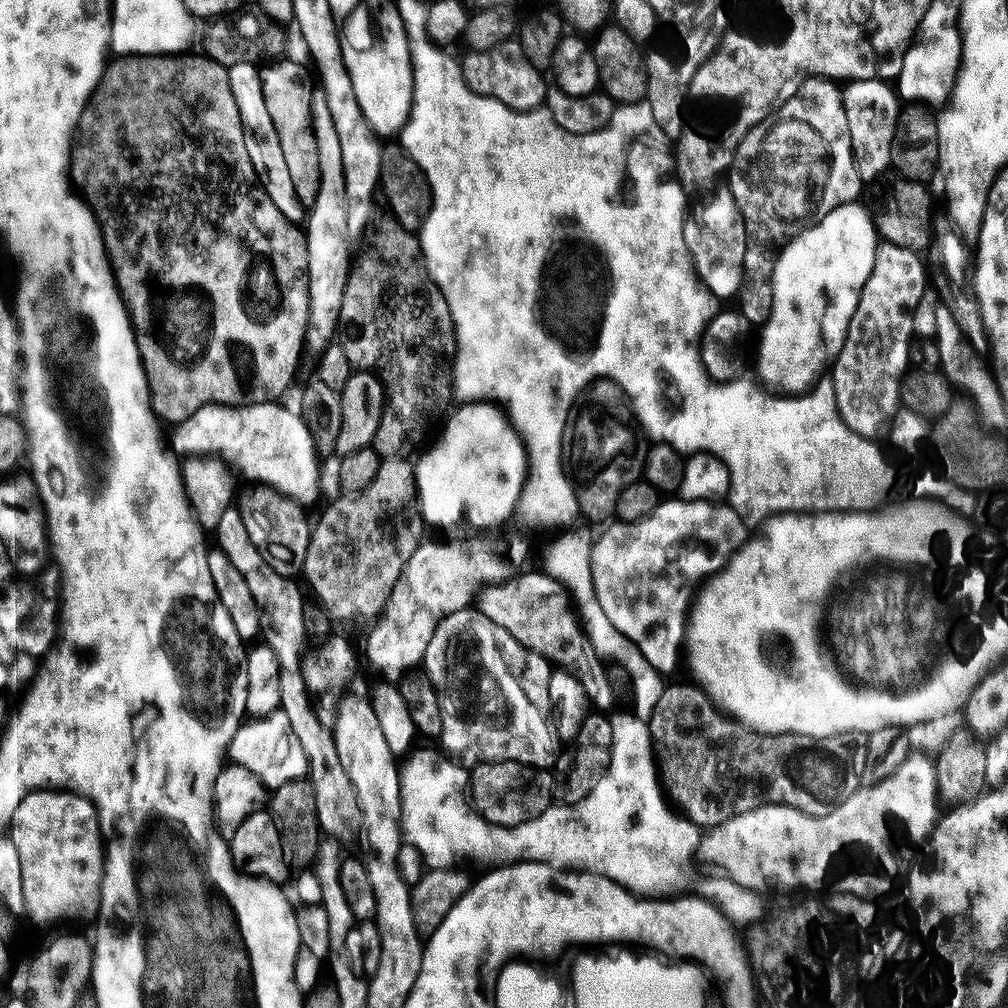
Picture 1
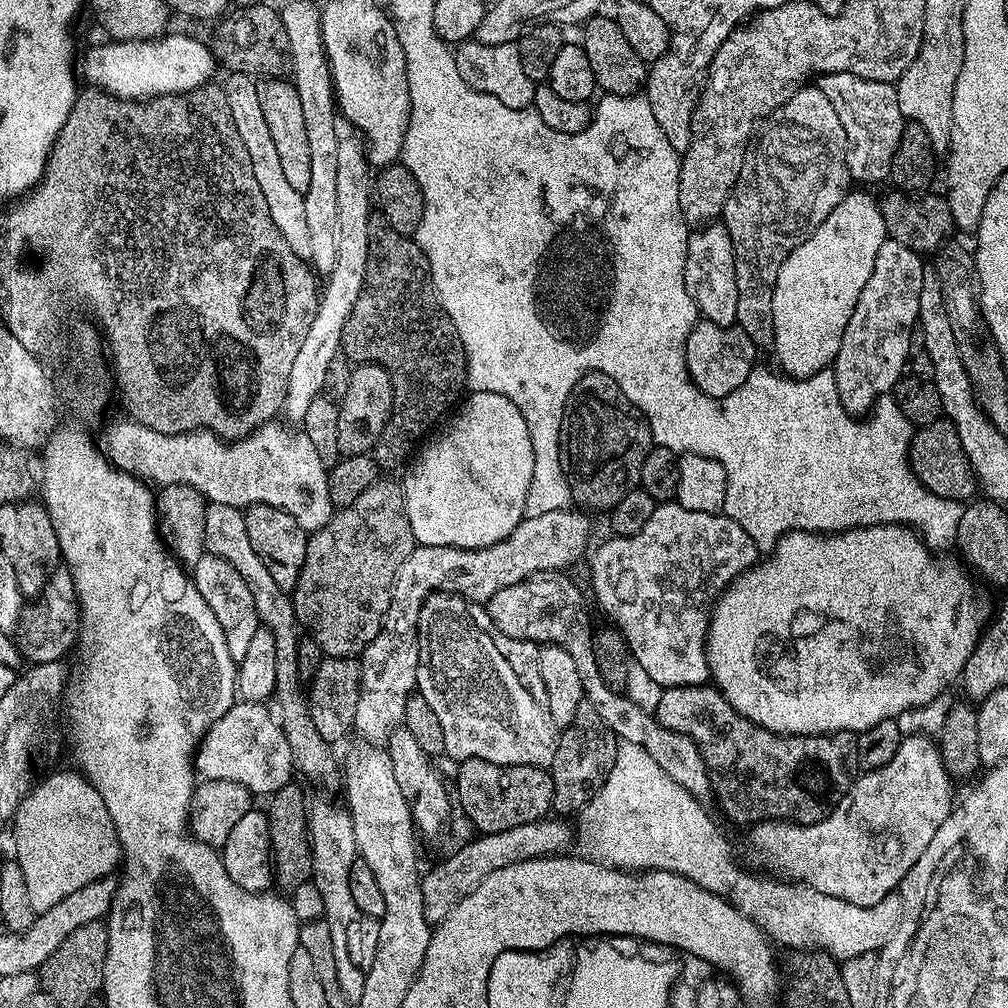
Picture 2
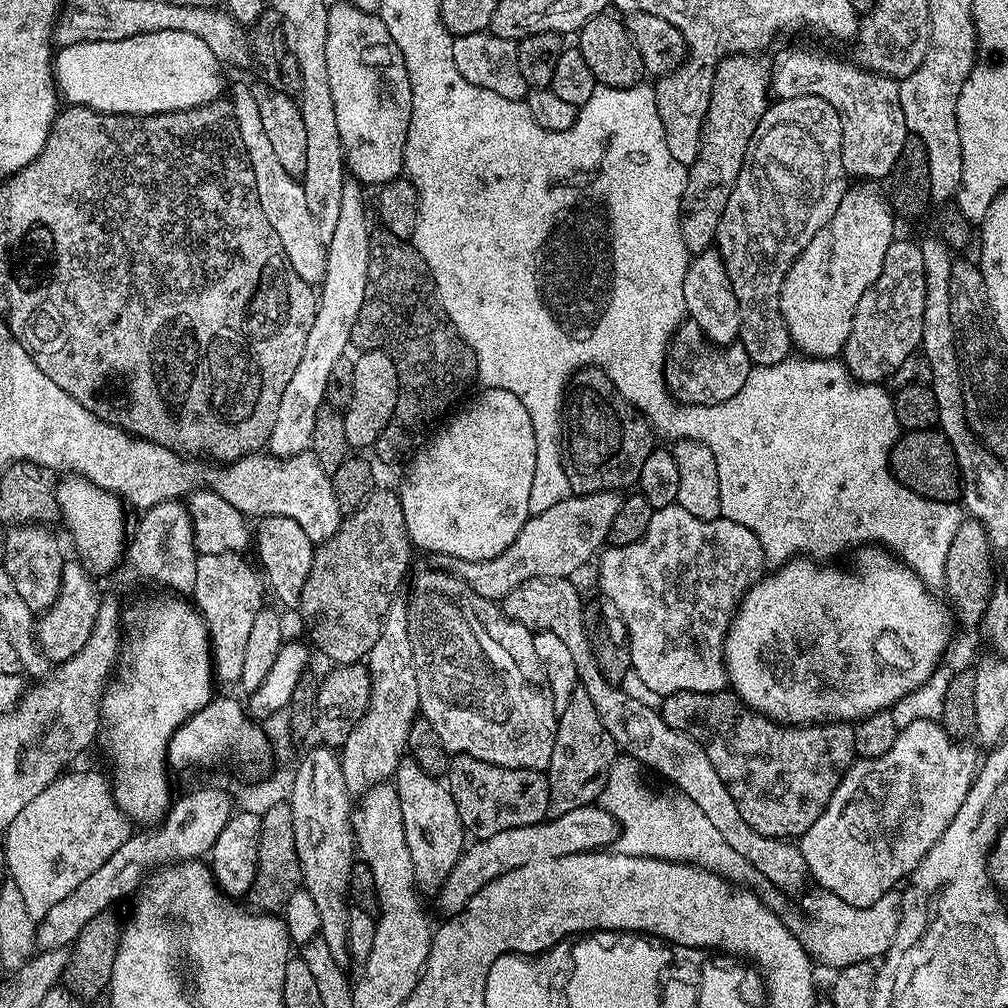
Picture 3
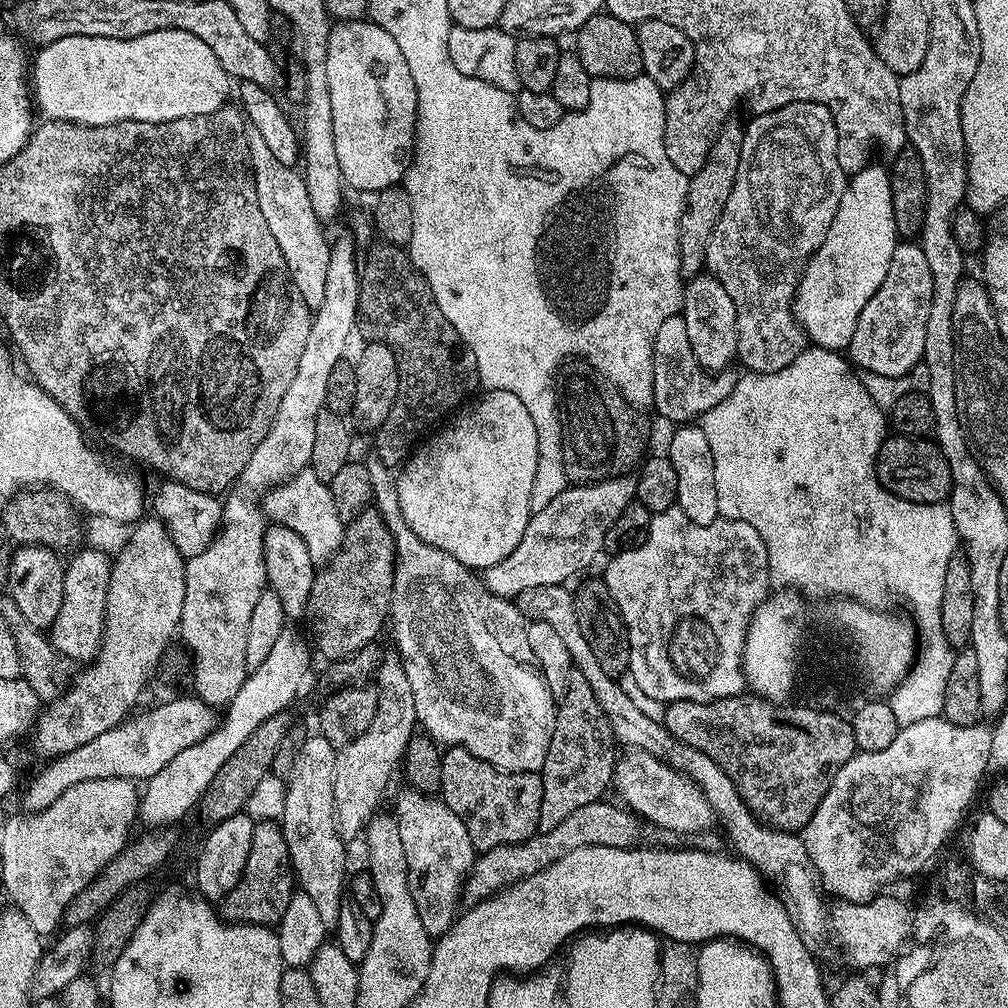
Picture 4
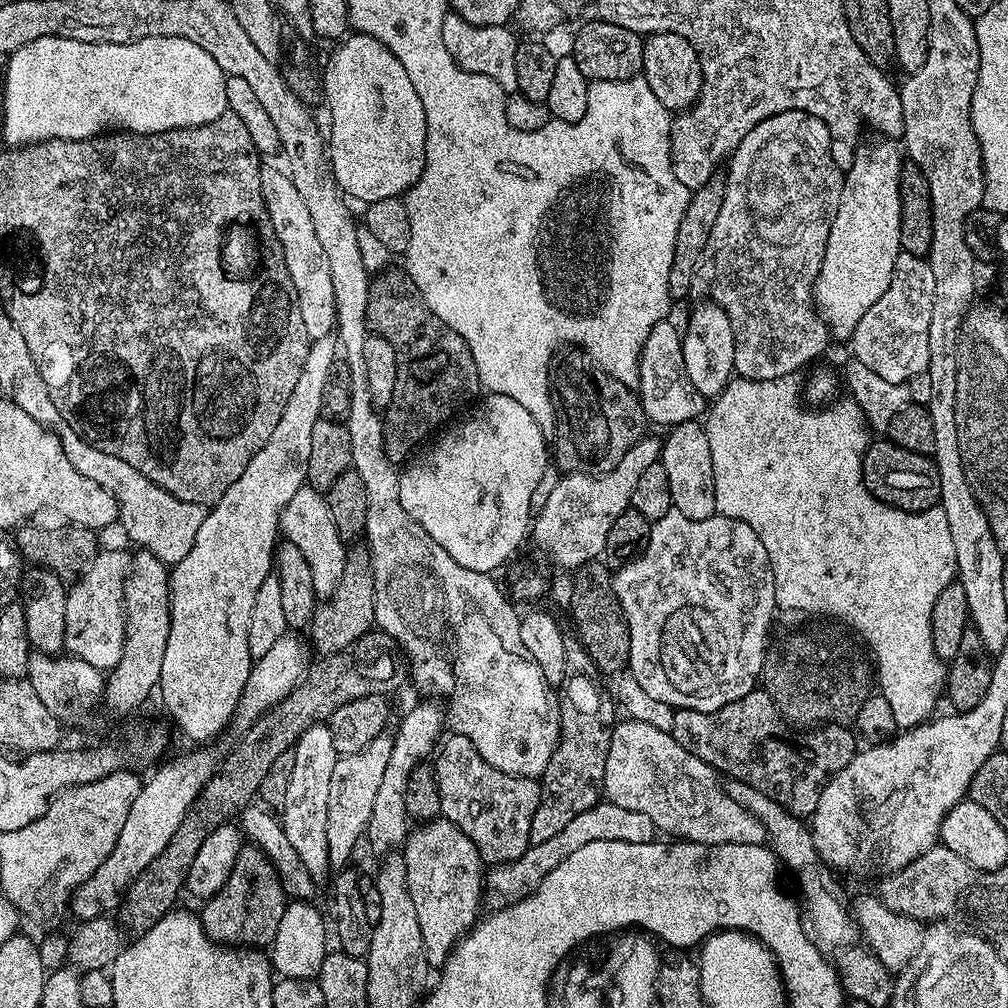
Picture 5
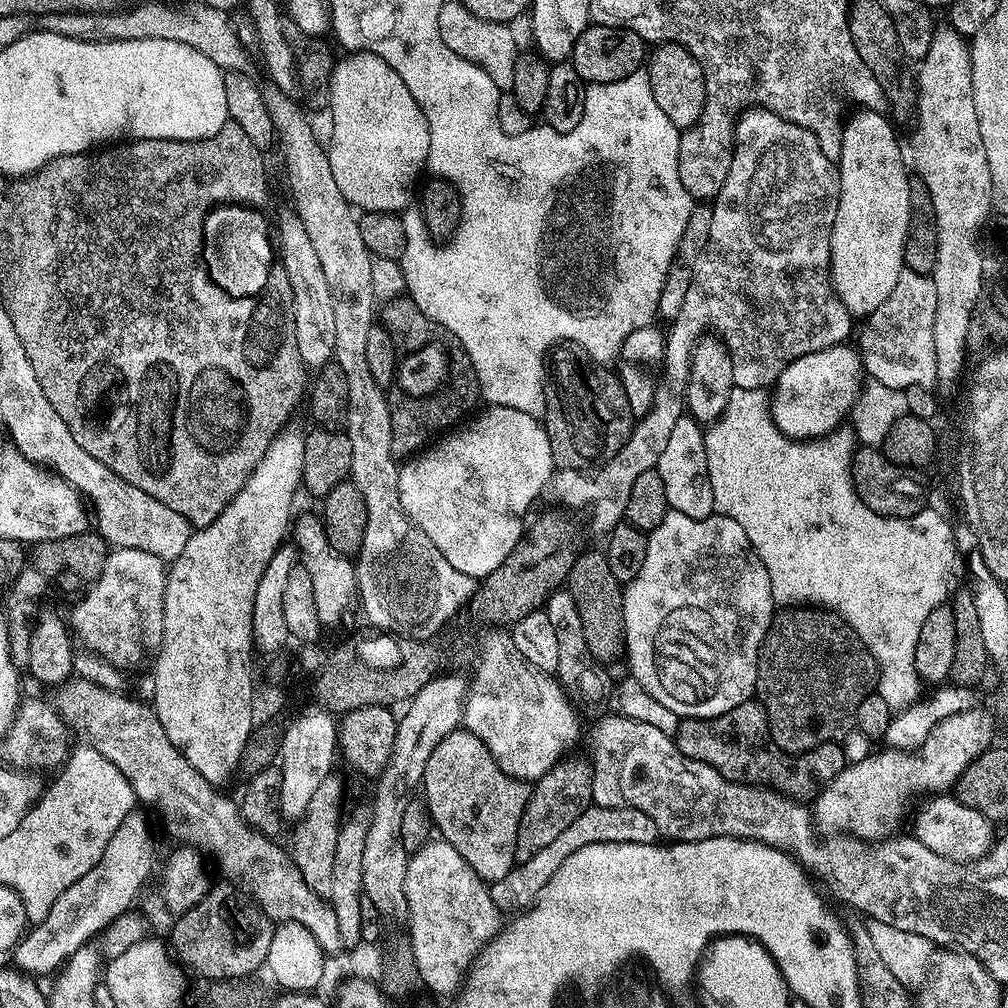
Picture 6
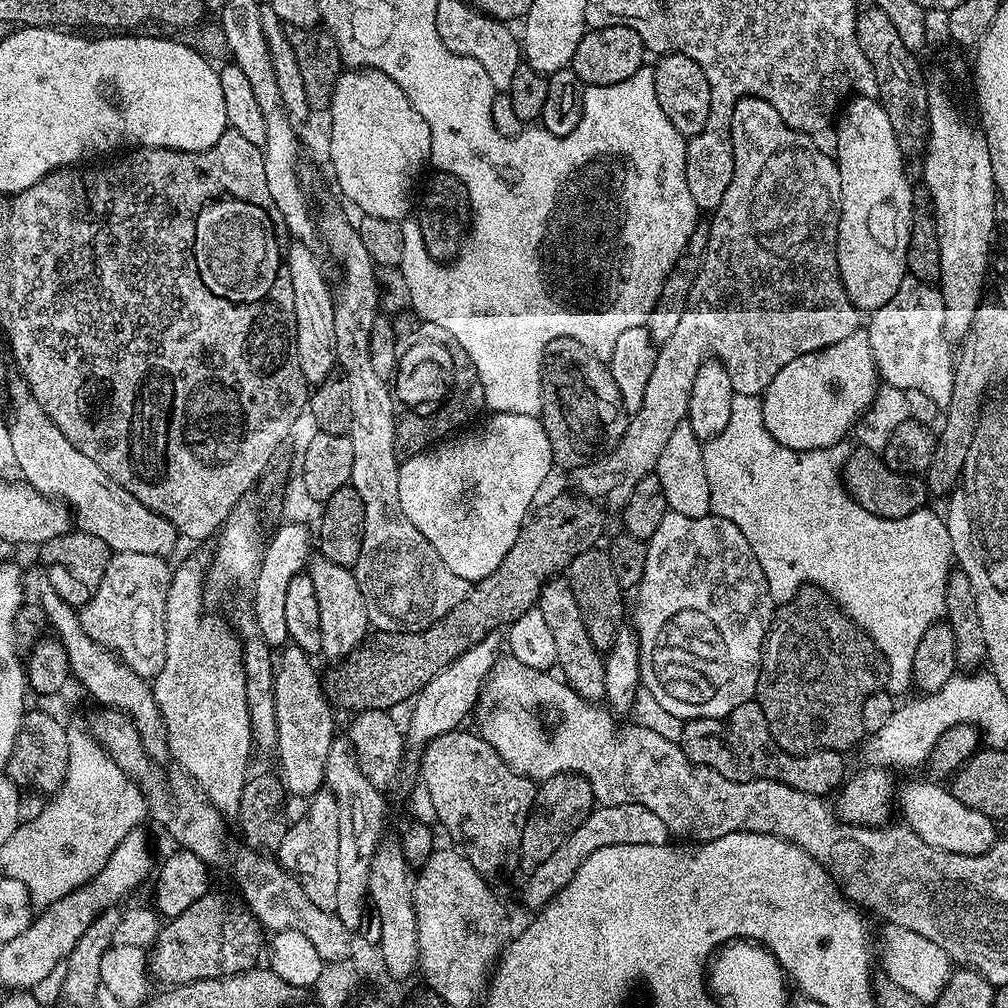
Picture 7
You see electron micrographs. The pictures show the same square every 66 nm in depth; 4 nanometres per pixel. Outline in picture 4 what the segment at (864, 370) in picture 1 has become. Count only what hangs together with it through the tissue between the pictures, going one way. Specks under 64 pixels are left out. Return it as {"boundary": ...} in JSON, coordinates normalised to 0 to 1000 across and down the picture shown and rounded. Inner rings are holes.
{"boundary":[[[890,241],[883,256],[883,268],[875,276],[875,284],[855,304],[847,335],[839,346],[844,360],[850,366],[867,371],[897,373],[917,356],[919,343],[919,315],[923,315],[923,300],[927,296],[927,276],[919,260],[919,252],[912,241]]]}

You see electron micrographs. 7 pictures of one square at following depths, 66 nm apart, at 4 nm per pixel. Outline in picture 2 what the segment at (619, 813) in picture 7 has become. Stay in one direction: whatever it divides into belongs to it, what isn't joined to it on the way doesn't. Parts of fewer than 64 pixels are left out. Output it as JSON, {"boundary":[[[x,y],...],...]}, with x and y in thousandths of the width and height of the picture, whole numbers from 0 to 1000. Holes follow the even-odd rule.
{"boundary":[[[541,812],[531,813],[529,817],[510,819],[506,823],[473,828],[471,830],[473,833],[458,838],[449,849],[442,850],[426,865],[424,862],[420,866],[417,882],[419,903],[425,918],[432,919],[438,916],[446,907],[446,903],[450,903],[450,899],[454,899],[454,895],[458,895],[458,891],[462,891],[462,887],[466,887],[470,879],[474,879],[474,875],[482,871],[482,867],[490,867],[490,863],[498,863],[498,859],[506,859],[510,855],[534,853],[537,849],[559,846],[563,842],[560,840],[565,835],[568,836],[569,821],[566,816],[559,817],[556,813],[559,813]]]}

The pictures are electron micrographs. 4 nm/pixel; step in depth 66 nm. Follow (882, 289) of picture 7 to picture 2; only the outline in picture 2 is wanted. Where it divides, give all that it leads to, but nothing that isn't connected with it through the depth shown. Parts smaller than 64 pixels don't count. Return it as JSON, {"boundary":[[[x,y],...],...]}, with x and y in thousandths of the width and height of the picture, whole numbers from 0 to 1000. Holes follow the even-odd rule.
{"boundary":[[[845,188],[827,204],[827,208],[808,228],[800,240],[796,240],[776,260],[772,268],[772,280],[768,284],[768,335],[765,348],[770,348],[773,368],[787,375],[801,375],[818,368],[828,358],[831,347],[835,343],[835,331],[839,331],[839,323],[843,319],[843,312],[847,312],[847,304],[851,300],[851,292],[855,292],[855,284],[859,284],[859,276],[867,268],[867,256],[871,256],[871,244],[879,236],[877,217],[873,211],[870,195],[865,195],[861,188]]]}

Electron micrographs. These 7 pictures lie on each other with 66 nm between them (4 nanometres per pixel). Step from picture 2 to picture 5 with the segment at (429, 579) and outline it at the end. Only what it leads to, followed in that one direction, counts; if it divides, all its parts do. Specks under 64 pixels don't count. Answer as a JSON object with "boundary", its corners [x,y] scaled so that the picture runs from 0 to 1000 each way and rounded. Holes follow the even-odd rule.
{"boundary":[[[641,431],[629,443],[617,450],[617,458],[604,468],[564,468],[553,475],[542,502],[534,506],[534,511],[526,520],[526,536],[540,552],[545,552],[556,563],[570,565],[581,558],[592,555],[601,542],[601,530],[613,510],[621,507],[627,498],[629,481],[644,462],[649,462],[655,454],[656,434]]]}

